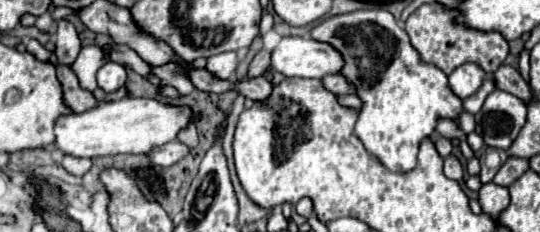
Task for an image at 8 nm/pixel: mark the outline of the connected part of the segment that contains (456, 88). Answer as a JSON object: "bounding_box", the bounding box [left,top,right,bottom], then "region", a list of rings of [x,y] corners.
{"bounding_box":[448,64,486,100],"region":[[[462,64],[462,66],[458,66],[458,68],[448,76],[448,84],[450,84],[452,92],[464,100],[464,98],[472,96],[472,94],[480,88],[484,76],[486,76],[486,72],[484,72],[480,66]]]}

